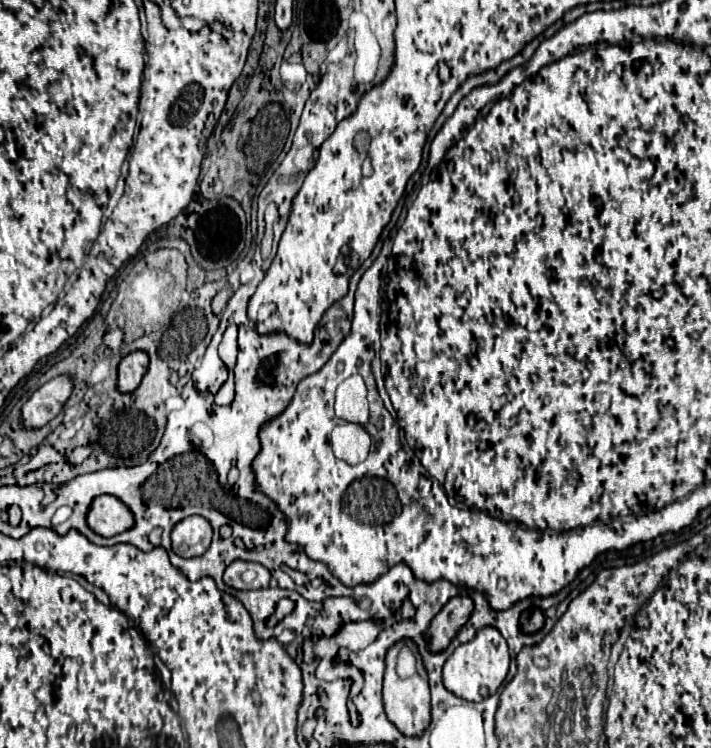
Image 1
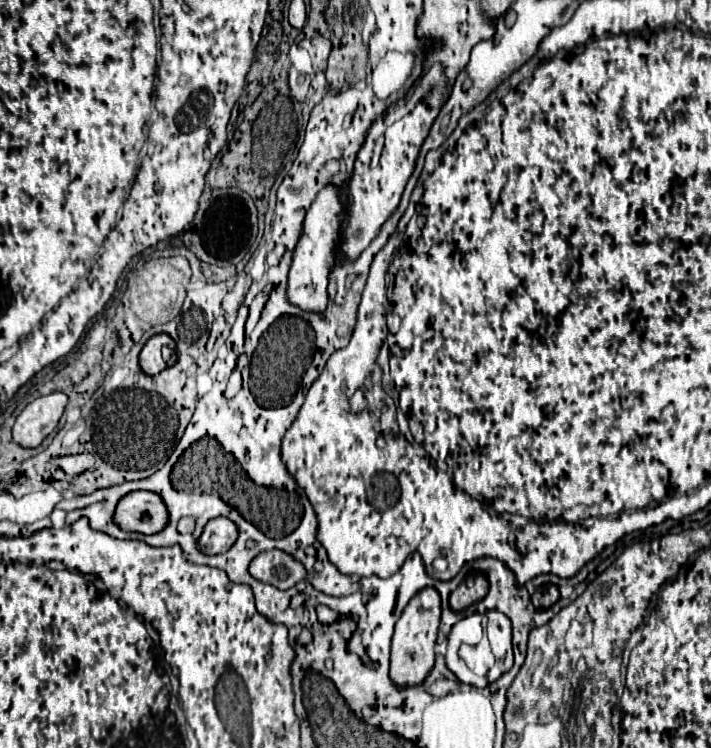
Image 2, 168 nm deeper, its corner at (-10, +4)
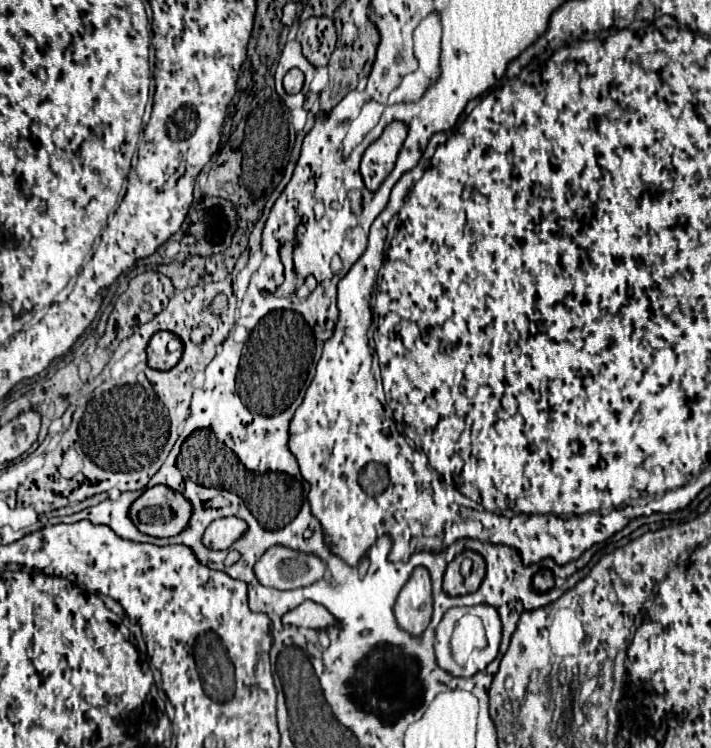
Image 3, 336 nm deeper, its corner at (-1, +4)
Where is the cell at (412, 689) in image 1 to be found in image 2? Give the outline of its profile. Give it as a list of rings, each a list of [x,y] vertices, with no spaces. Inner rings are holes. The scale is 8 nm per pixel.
[[[426,588],[410,600],[400,620],[396,622],[390,658],[390,678],[396,684],[396,688],[414,688],[422,684],[426,676],[432,672],[438,624],[440,624],[440,596],[434,588]]]

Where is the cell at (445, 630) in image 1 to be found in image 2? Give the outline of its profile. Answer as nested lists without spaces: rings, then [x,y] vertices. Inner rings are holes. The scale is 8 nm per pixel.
[[[476,574],[472,582],[462,582],[452,594],[450,594],[450,608],[454,612],[460,612],[468,606],[472,606],[474,602],[482,600],[488,592],[488,582],[482,574]]]

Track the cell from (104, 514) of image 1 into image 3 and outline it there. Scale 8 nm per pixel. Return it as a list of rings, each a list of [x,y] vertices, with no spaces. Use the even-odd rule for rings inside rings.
[[[159,484],[145,490],[143,496],[133,502],[129,516],[139,532],[167,538],[185,530],[191,512],[193,506],[181,492],[173,492],[173,488]]]

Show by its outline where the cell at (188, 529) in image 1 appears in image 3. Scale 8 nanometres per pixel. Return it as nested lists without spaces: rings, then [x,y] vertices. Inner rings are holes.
[[[227,516],[211,522],[205,530],[203,544],[211,550],[227,550],[233,542],[237,542],[247,532],[247,524],[241,518]]]

